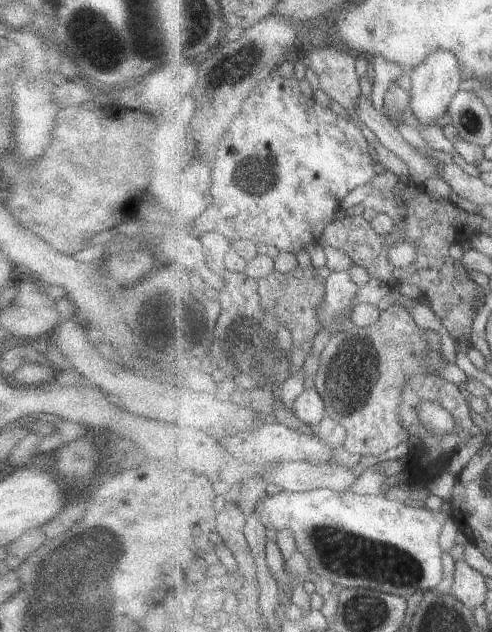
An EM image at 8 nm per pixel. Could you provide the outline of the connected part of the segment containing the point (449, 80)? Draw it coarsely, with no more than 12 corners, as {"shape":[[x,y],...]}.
{"shape":[[438,50],[411,73],[411,108],[433,126],[462,91],[464,62]]}

